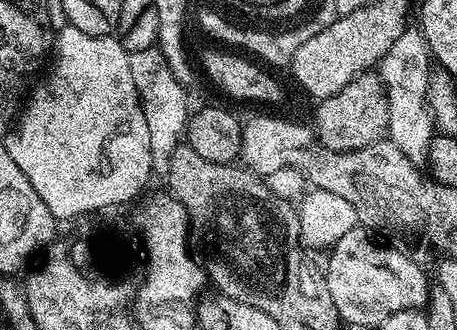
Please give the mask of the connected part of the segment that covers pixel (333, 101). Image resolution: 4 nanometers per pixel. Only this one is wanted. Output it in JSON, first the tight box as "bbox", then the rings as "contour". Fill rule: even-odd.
{"bbox":[314,72,388,152],"contour":[[[376,72],[359,74],[342,92],[329,98],[319,99],[316,110],[314,134],[319,145],[326,150],[343,152],[366,148],[381,141],[388,132],[388,97],[384,95],[384,85]]]}

